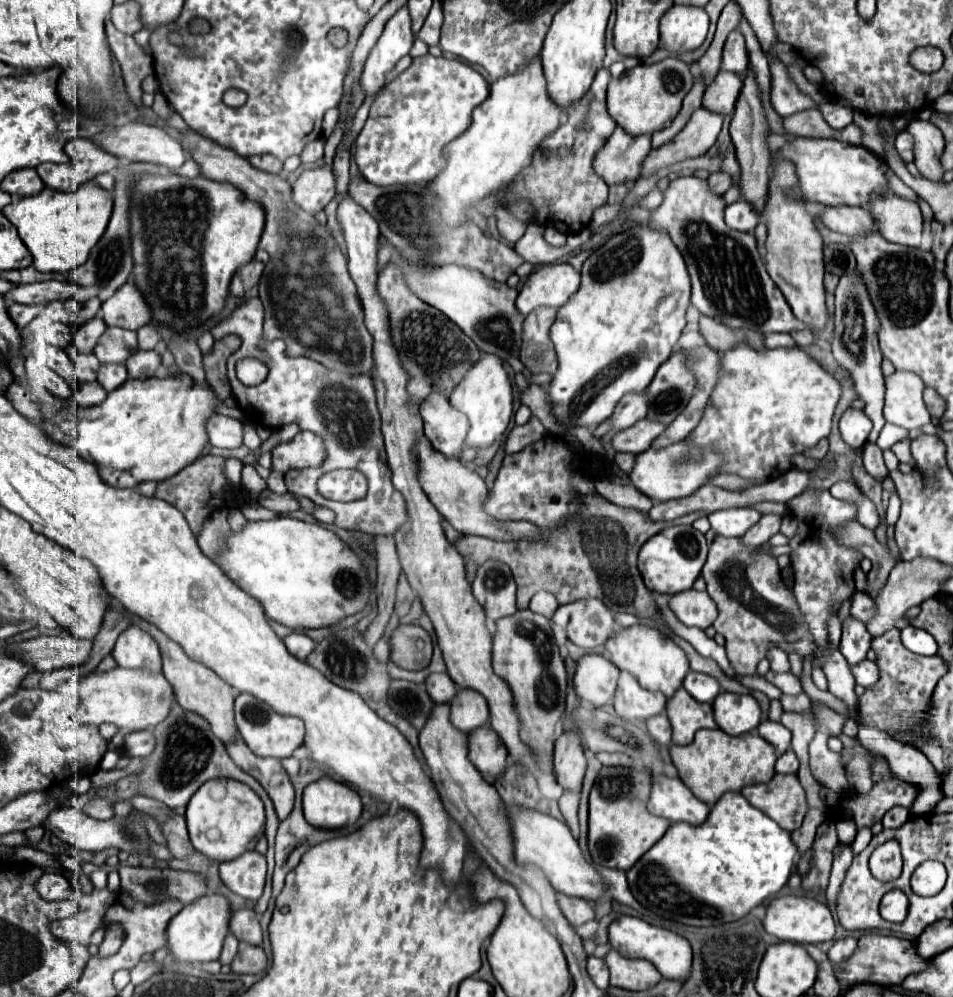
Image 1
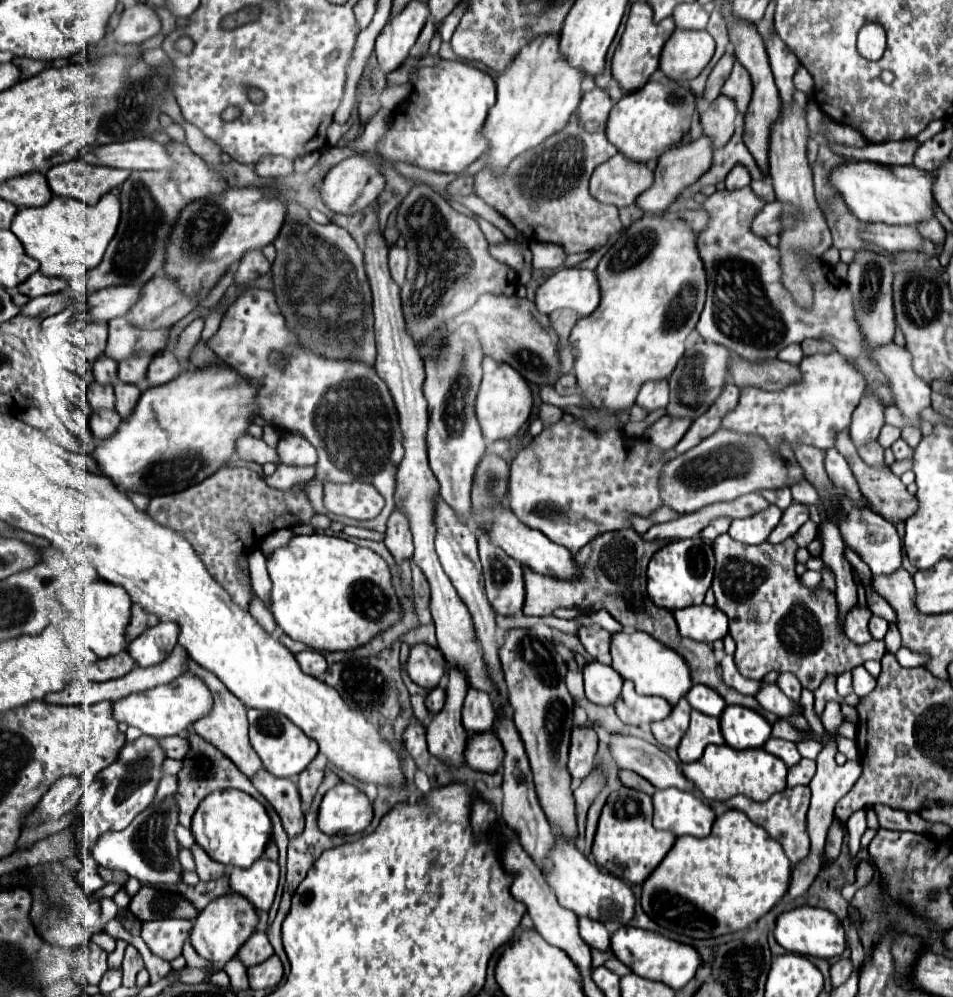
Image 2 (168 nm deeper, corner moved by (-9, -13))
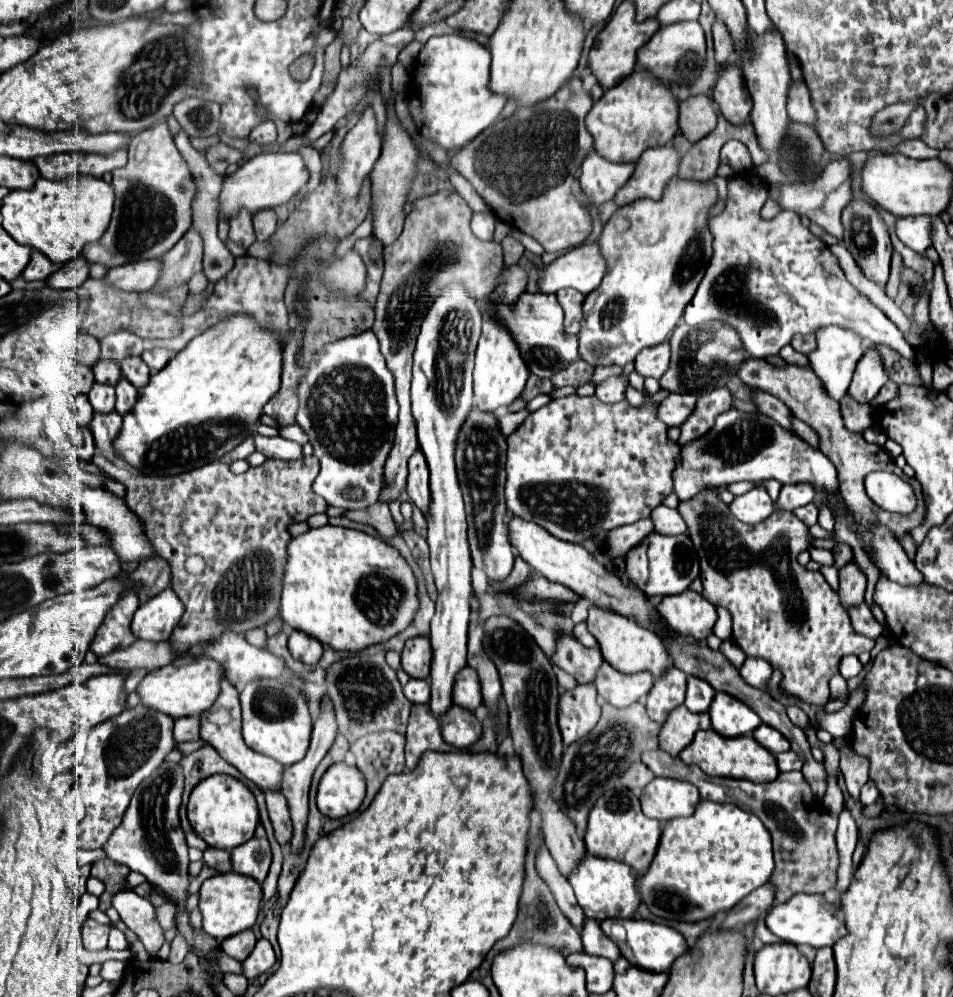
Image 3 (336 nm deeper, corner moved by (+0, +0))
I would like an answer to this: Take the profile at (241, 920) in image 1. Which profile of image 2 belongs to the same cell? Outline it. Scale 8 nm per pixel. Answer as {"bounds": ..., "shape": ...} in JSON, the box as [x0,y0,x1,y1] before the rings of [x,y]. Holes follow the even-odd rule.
{"bounds":[238,931,274,967],"shape":[[[260,931],[252,933],[250,939],[238,951],[238,957],[242,959],[242,963],[246,967],[250,967],[254,963],[262,963],[262,961],[266,961],[272,955],[274,955],[274,949],[272,949],[266,933],[260,933]]]}

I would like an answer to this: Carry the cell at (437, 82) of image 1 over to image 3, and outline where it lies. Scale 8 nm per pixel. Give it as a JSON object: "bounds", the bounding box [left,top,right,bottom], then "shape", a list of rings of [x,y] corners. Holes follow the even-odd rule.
{"bounds":[409,34,507,150],"shape":[[[461,34],[433,36],[423,46],[413,76],[415,94],[409,100],[409,110],[421,136],[441,144],[445,150],[459,150],[499,118],[507,96],[491,92],[489,64],[489,50]]]}

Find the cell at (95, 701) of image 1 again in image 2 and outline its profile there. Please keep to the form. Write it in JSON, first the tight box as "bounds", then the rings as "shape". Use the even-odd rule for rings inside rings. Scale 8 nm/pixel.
{"bounds":[112,673,212,739],"shape":[[[186,673],[166,685],[138,691],[114,701],[112,719],[116,723],[126,723],[128,727],[136,727],[144,735],[162,739],[168,735],[180,735],[188,725],[204,717],[204,713],[208,713],[210,707],[212,707],[212,695],[208,693],[208,687],[198,677],[192,677],[190,673]]]}

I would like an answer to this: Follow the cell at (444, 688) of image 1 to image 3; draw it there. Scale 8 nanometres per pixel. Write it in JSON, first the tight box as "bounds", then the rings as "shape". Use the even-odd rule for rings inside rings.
{"bounds":[403,680,429,704],"shape":[[[409,680],[403,686],[403,694],[413,704],[425,704],[425,702],[429,702],[429,682],[427,680]]]}

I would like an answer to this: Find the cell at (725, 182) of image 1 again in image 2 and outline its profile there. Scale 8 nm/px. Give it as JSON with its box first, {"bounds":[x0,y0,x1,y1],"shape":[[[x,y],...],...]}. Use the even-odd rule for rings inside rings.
{"bounds":[726,165,750,191],"shape":[[[736,165],[736,169],[732,169],[726,177],[726,189],[734,191],[734,189],[742,189],[746,185],[750,185],[750,175],[742,165]]]}

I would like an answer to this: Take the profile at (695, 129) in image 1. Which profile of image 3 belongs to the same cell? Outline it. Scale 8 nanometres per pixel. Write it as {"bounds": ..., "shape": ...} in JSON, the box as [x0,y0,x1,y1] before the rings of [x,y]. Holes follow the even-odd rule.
{"bounds":[613,146,679,206],"shape":[[[673,146],[649,148],[641,154],[635,164],[635,172],[629,182],[615,194],[613,202],[617,206],[625,206],[635,202],[637,198],[659,200],[667,182],[679,172],[679,154]]]}

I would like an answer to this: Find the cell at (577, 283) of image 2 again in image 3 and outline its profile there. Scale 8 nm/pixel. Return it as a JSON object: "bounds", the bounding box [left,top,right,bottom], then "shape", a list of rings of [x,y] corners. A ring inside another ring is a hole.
{"bounds":[539,244,605,294],"shape":[[[581,244],[545,266],[539,290],[557,292],[561,288],[575,288],[589,294],[599,286],[603,276],[605,260],[599,252],[599,244]]]}

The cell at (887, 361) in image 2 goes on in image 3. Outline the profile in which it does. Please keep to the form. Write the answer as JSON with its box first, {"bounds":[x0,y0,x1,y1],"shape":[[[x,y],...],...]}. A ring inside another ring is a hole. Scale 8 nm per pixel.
{"bounds":[685,174,915,358],"shape":[[[741,174],[729,180],[729,200],[723,214],[709,218],[715,252],[705,278],[701,280],[693,300],[685,308],[685,322],[691,326],[709,320],[723,320],[731,324],[739,332],[745,350],[753,358],[779,354],[779,350],[787,346],[795,334],[813,334],[815,330],[831,324],[855,330],[865,342],[887,344],[901,356],[915,358],[913,348],[907,344],[899,328],[877,306],[873,306],[867,296],[863,296],[855,286],[849,284],[837,262],[837,256],[829,250],[827,244],[823,244],[809,232],[809,228],[801,224],[795,212],[781,210],[773,220],[761,218],[759,212],[767,196],[767,184],[755,174]]]}

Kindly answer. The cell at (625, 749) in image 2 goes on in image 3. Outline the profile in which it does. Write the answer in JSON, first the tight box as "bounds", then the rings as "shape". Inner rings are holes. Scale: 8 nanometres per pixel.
{"bounds":[641,750,839,904],"shape":[[[663,750],[643,752],[641,762],[647,764],[647,768],[651,768],[655,776],[695,784],[703,800],[735,802],[741,808],[749,806],[751,814],[755,814],[765,824],[765,828],[771,832],[773,838],[775,870],[769,882],[775,886],[775,904],[787,902],[793,894],[799,892],[825,894],[837,884],[837,868],[839,868],[839,852],[835,844],[837,818],[831,816],[819,800],[813,800],[813,792],[801,772],[781,772],[773,782],[755,784],[747,780],[707,776],[703,770],[687,766],[683,764],[681,758],[667,756],[667,752]]]}

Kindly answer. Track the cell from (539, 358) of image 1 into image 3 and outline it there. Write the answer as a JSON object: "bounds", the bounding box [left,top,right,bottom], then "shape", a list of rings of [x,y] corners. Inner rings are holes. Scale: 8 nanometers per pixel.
{"bounds":[557,288,585,334],"shape":[[[565,288],[565,290],[559,290],[557,296],[559,296],[559,302],[565,310],[565,328],[569,328],[571,334],[579,334],[581,320],[583,320],[585,294],[581,294],[573,288]]]}

